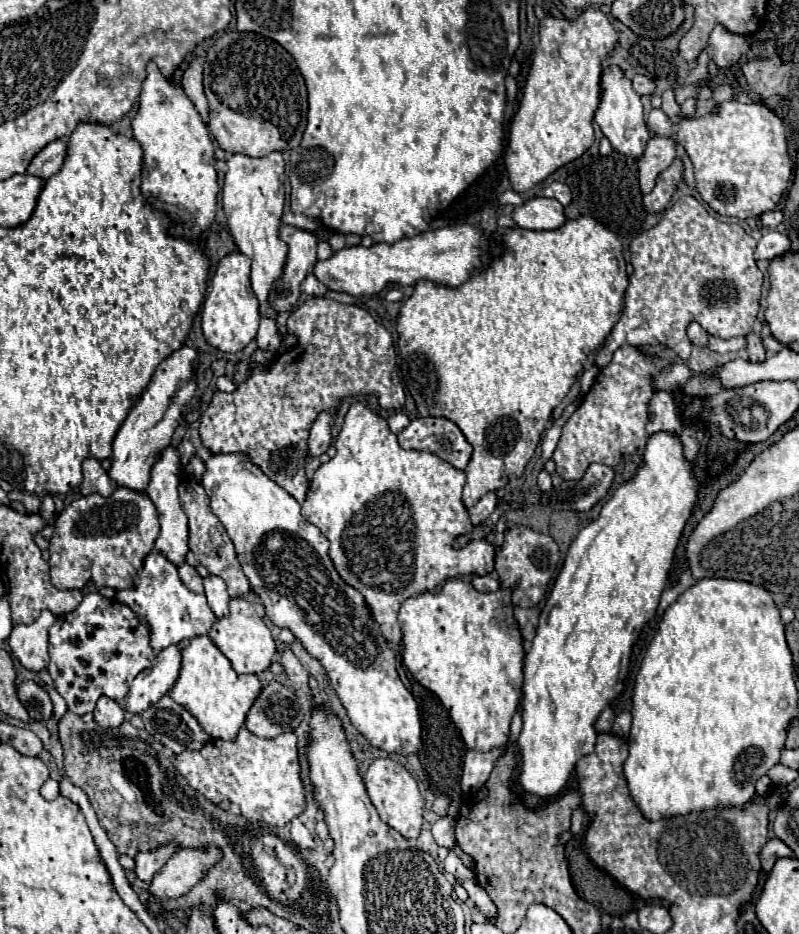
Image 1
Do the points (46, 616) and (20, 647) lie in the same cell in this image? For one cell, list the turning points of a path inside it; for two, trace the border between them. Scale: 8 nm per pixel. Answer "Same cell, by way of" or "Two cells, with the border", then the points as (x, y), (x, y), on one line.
Same cell, by way of (26, 633), (15, 641)

